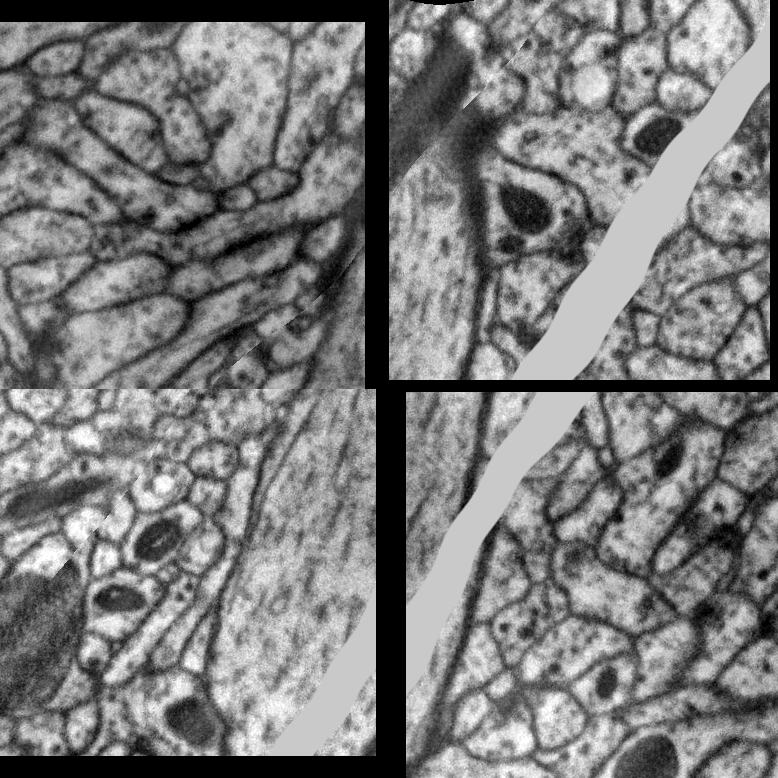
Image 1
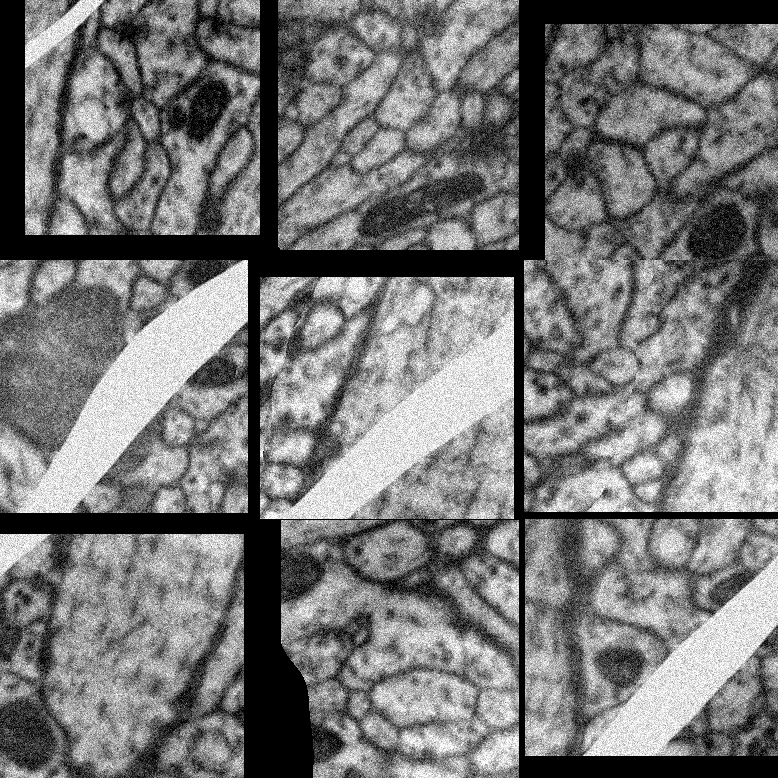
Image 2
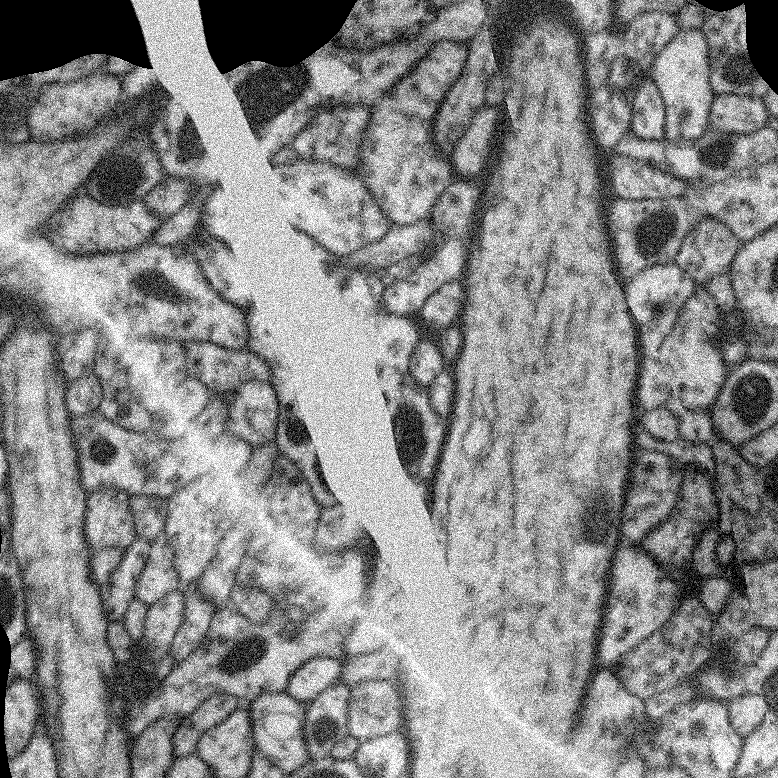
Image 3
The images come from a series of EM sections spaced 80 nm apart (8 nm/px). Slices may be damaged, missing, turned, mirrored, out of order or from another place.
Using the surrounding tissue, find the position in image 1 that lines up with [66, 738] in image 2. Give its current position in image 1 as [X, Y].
[241, 730]

